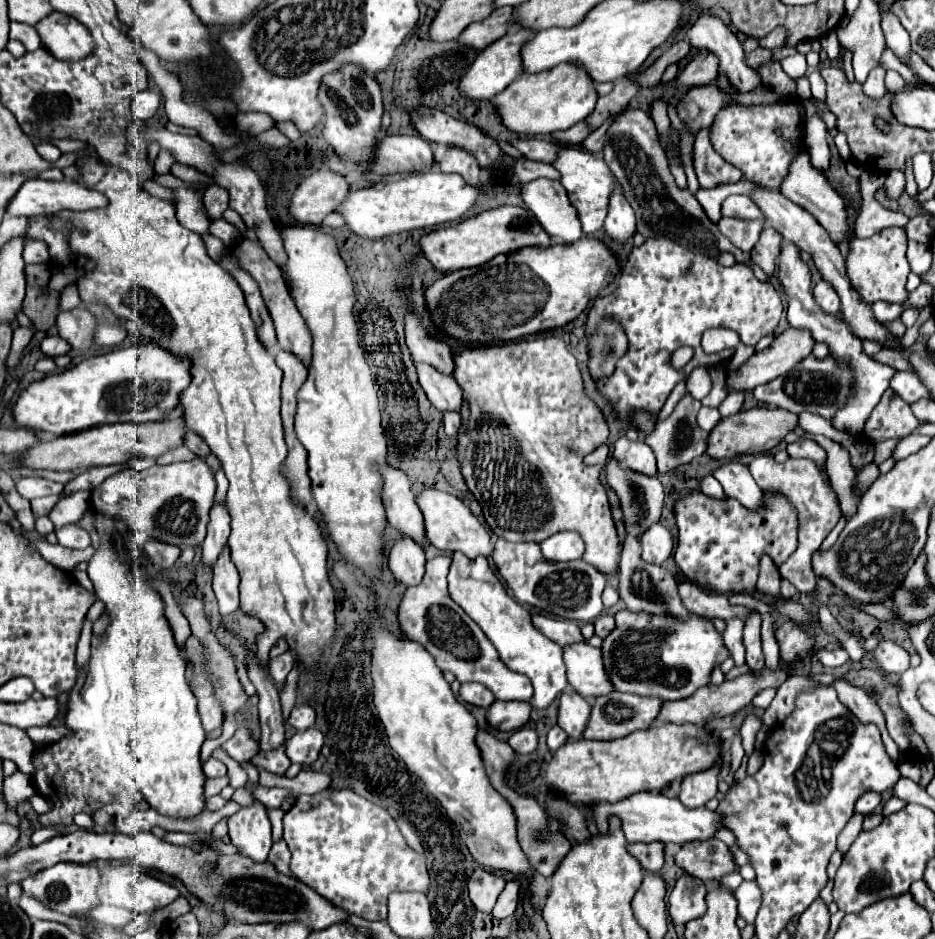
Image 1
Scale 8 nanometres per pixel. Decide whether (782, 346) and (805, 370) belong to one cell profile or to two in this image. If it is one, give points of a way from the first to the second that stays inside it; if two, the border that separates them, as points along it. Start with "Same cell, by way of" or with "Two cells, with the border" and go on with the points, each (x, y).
Two cells, with the border (764, 385), (764, 383), (769, 383), (776, 379), (776, 377), (780, 377), (780, 375), (789, 373), (800, 361), (804, 361), (806, 357), (812, 355)

